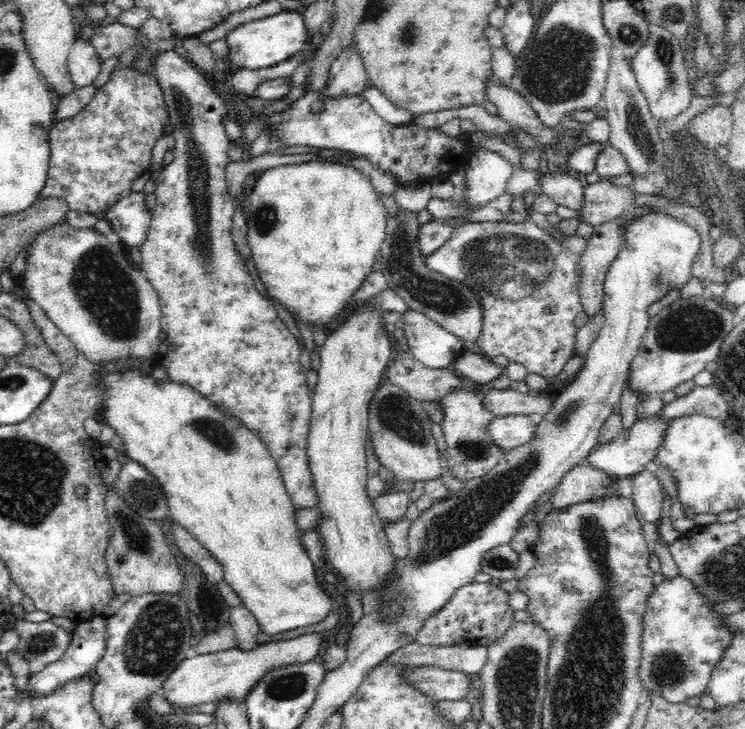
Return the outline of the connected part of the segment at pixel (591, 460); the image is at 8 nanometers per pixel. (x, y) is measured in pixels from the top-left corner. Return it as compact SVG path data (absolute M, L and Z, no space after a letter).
M650 416L633 424L630 430L622 432L614 440L606 444L598 444L588 456L584 463L600 469L612 477L631 478L637 473L643 472L651 466L652 458L656 456L656 450L662 444L662 438L668 430L667 426L671 420Z

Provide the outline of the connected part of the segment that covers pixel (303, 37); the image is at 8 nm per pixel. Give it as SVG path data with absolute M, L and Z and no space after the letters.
M303 8L291 11L282 10L274 16L240 24L232 32L228 32L224 40L228 44L227 64L232 64L234 68L250 70L276 66L296 53L304 53L308 56L307 46L311 44L311 38L308 37L306 23L304 23Z

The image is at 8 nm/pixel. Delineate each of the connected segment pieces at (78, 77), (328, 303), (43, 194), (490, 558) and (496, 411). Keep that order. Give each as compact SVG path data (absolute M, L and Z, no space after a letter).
M75 40L68 54L68 71L75 89L91 86L100 72L102 60L87 40Z
M310 161L267 168L256 180L248 200L250 200L250 205L244 209L248 226L248 245L251 249L254 266L257 272L259 272L258 276L264 283L267 292L275 300L278 300L286 308L286 311L308 322L311 330L315 324L321 324L328 329L332 326L334 320L338 320L344 314L346 304L351 302L352 296L360 288L364 278L373 271L372 266L374 262L379 259L382 243L386 239L386 216L388 216L388 209L384 207L378 191L365 174L362 174L362 172L350 165L334 163L334 161Z
M118 63L114 67L113 72L109 76L108 82L98 89L92 101L88 103L88 106L72 116L72 118L66 118L52 124L51 129L49 130L49 149L50 149L50 160L49 160L49 169L48 176L45 182L45 185L42 187L40 194L37 196L37 200L42 200L42 198L63 198L66 201L66 204L69 206L69 210L76 210L80 212L87 212L94 214L98 219L102 219L105 213L105 210L114 206L121 198L128 196L132 192L132 181L136 178L140 178L144 172L150 170L152 160L152 148L156 144L156 140L162 137L163 128L170 123L169 122L169 108L167 103L164 101L164 93L158 85L157 78L152 73L145 73L144 71L134 71L131 68L132 63L129 67L123 69L117 68Z
M507 544L487 550L481 561L480 573L488 574L492 579L500 581L512 580L520 564L519 554Z
M491 389L488 394L482 394L485 409L491 412L492 416L512 416L516 415L534 415L536 417L543 417L551 408L554 400L554 395L545 393L528 392L522 394L521 392L514 392L510 389Z

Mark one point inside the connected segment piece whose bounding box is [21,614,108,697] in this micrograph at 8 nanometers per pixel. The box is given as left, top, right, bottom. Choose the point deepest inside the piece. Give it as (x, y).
(87, 645)

